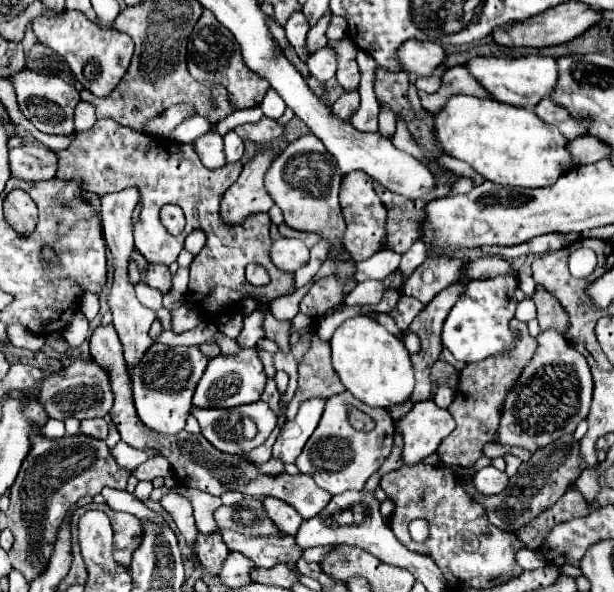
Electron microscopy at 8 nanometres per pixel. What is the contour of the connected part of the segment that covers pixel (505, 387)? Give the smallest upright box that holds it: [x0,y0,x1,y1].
[439,318,539,468]

